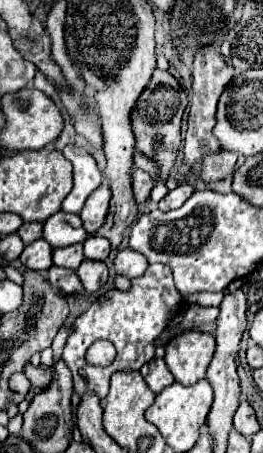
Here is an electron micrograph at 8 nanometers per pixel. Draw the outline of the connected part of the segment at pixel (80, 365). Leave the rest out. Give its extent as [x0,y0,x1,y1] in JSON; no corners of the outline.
[63,263,181,399]

